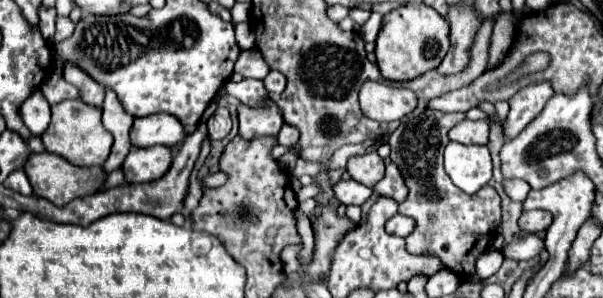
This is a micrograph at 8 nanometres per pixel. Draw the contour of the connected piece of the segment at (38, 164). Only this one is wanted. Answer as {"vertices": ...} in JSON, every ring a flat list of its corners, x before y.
{"vertices":[[50,152,32,154,32,158,28,158,28,166,24,166,24,172,28,174,28,180,32,182,34,194,50,200,56,206,64,206,64,204,72,202,74,198,90,196,92,192,98,192,106,182,106,174,104,174,102,166,92,166,90,170,84,170,80,166,72,166,64,158,50,154]]}

